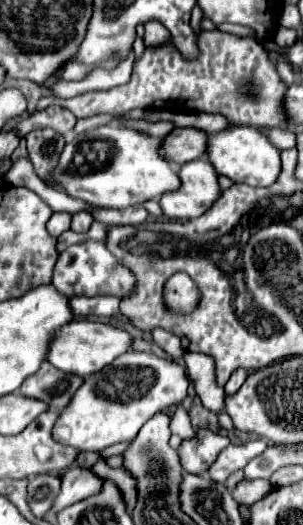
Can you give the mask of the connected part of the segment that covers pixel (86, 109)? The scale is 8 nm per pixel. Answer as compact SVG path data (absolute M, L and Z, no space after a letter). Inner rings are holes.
M226 32L198 34L198 58L186 60L170 42L166 46L146 46L144 54L134 62L130 82L108 90L90 90L74 98L40 98L36 112L60 104L74 112L76 118L90 118L98 114L124 116L130 110L168 110L168 112L212 112L224 114L232 124L240 126L286 126L282 112L282 98L286 84L276 74L276 64L270 62L268 52L254 38L240 38Z

